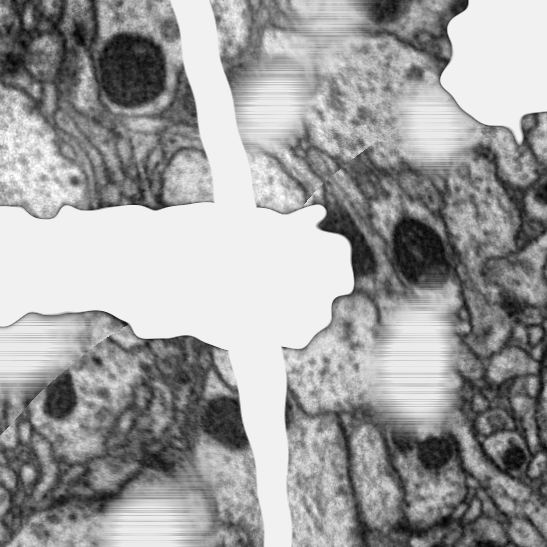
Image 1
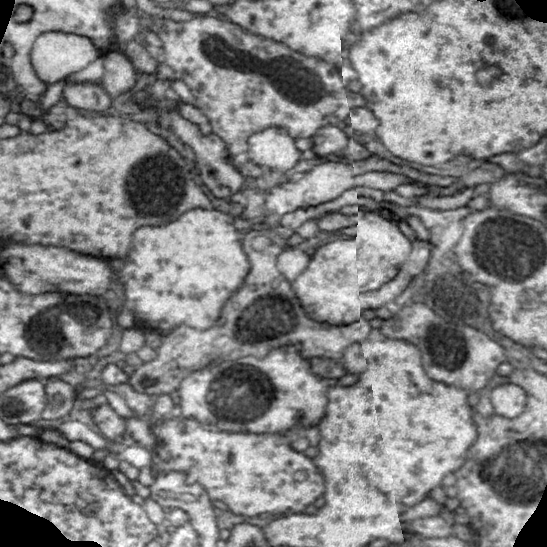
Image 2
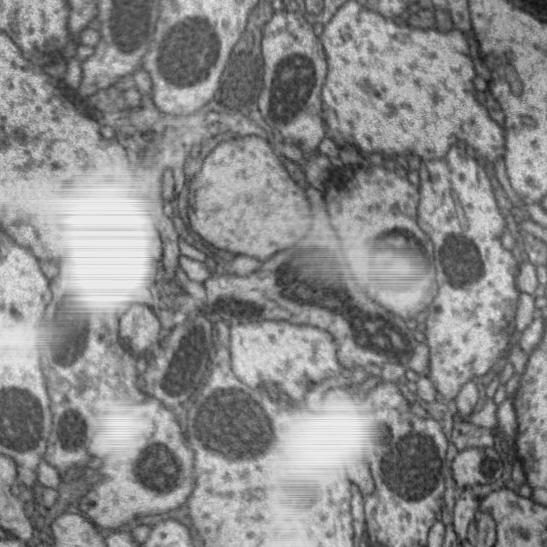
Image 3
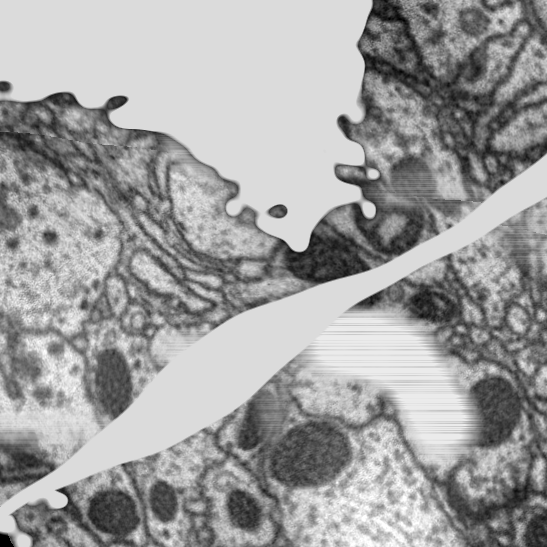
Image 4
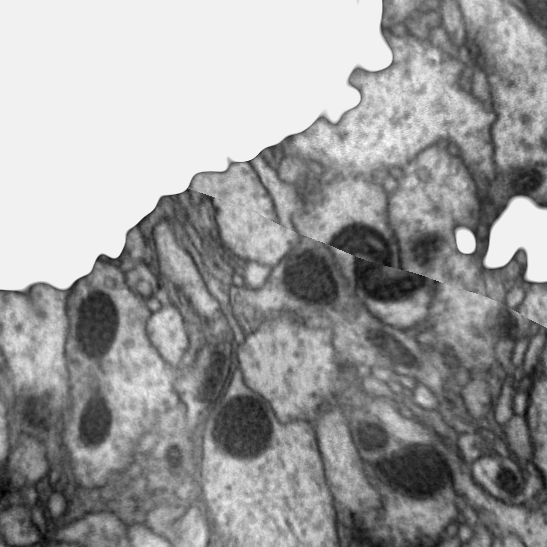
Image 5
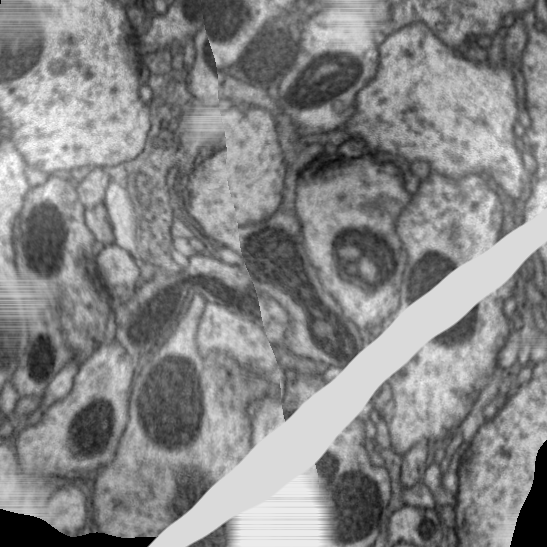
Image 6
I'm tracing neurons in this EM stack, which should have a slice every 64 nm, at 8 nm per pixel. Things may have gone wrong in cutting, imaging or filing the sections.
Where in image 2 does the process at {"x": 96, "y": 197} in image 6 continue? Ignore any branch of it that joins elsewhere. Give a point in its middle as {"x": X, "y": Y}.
{"x": 360, "y": 120}

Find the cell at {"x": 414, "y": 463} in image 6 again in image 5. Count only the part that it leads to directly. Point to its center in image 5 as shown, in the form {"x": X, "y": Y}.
{"x": 478, "y": 399}

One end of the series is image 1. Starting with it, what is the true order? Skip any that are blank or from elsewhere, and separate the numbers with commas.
1, 2, 5, 4, 3, 6

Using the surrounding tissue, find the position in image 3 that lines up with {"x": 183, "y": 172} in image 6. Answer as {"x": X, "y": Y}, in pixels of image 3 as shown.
{"x": 177, "y": 190}

